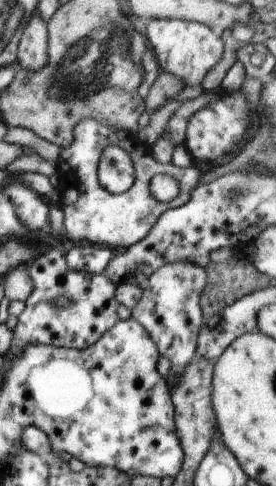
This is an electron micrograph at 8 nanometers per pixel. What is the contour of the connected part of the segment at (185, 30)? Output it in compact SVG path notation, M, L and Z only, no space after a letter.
M147 20L145 36L159 62L159 72L173 74L185 86L201 86L201 80L213 66L221 60L223 42L221 34L203 26L199 22L185 22L185 20Z

